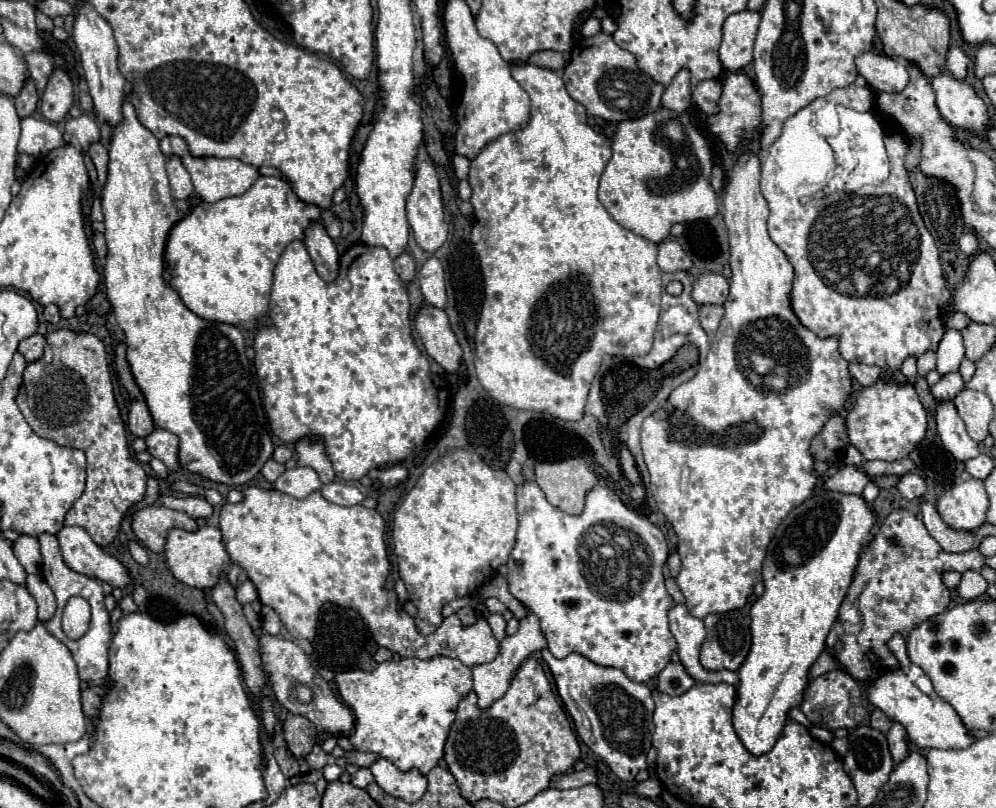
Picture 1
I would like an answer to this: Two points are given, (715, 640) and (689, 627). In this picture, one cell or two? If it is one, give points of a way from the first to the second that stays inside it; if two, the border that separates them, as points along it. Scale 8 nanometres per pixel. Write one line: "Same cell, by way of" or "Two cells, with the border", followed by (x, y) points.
Two cells, with the border (703, 620), (707, 635), (700, 651), (700, 663), (710, 671), (728, 670), (738, 672)

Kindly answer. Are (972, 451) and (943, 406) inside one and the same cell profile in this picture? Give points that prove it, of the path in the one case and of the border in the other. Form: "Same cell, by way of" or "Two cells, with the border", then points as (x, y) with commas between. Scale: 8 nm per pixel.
Same cell, by way of (971, 451), (950, 439), (948, 428)

